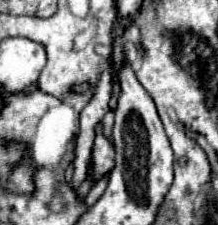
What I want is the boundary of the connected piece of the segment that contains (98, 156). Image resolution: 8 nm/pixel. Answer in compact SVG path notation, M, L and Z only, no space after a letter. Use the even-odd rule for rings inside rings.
M97 126L97 138L95 138L95 148L93 148L93 170L91 170L91 178L97 180L101 178L105 172L113 170L113 158L115 158L115 150L113 144L103 136L101 126Z

